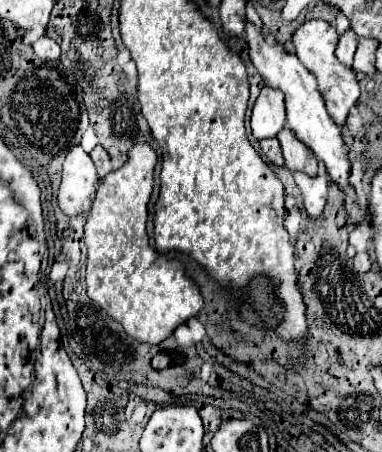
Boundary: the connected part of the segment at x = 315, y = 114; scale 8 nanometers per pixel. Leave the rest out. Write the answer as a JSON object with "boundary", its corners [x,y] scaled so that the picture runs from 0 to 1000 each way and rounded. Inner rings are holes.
{"boundary":[[[644,42],[644,91],[649,91],[649,122],[665,139],[665,148],[681,157],[681,166],[691,170],[691,179],[717,192],[733,197],[743,206],[743,223],[749,223],[749,272],[754,281],[775,294],[780,308],[791,308],[817,338],[827,338],[827,347],[843,356],[843,365],[853,369],[853,378],[864,383],[869,400],[890,409],[890,418],[906,431],[906,462],[916,471],[916,485],[927,493],[942,493],[958,476],[953,462],[937,458],[932,445],[932,427],[927,414],[916,409],[911,392],[916,392],[916,361],[906,347],[906,325],[895,316],[890,303],[890,281],[864,263],[853,237],[848,237],[848,219],[832,201],[827,188],[827,170],[785,139],[785,131],[764,117],[754,117],[743,108],[743,100],[733,95],[702,95],[696,91],[696,73],[686,64],[670,64],[649,42]]]}

